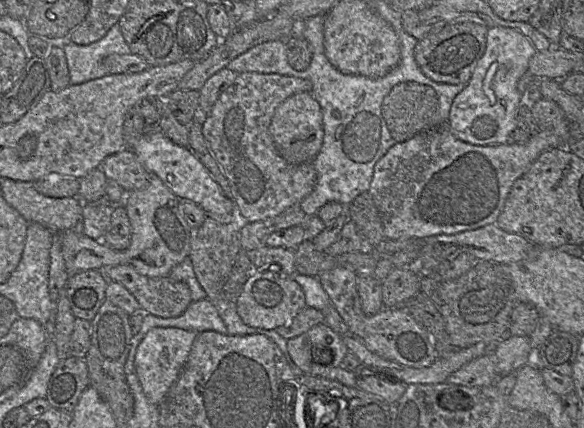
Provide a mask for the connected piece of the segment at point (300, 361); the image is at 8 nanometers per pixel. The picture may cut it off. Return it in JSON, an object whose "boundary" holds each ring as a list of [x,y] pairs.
{"boundary":[[[325,322],[287,340],[287,350],[297,367],[312,376],[325,376],[349,351],[342,337]]]}

